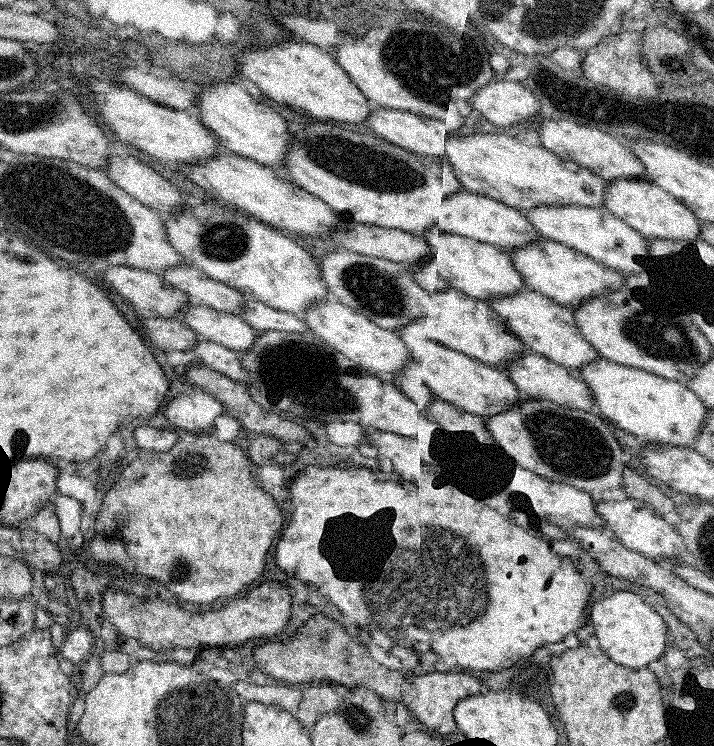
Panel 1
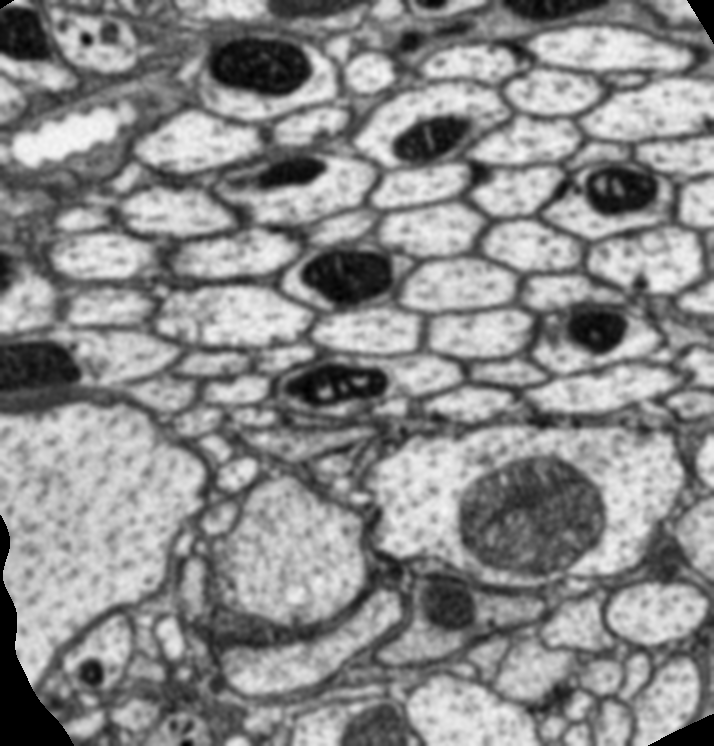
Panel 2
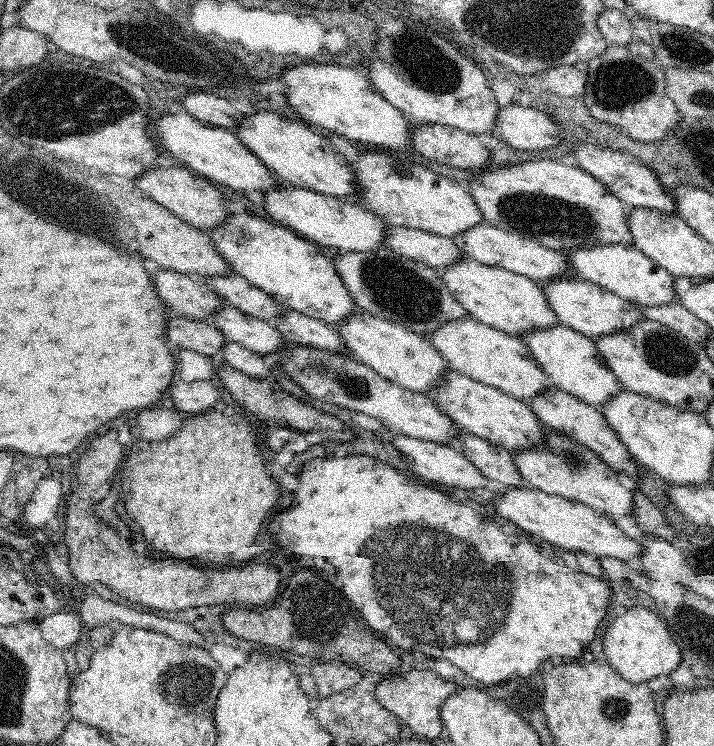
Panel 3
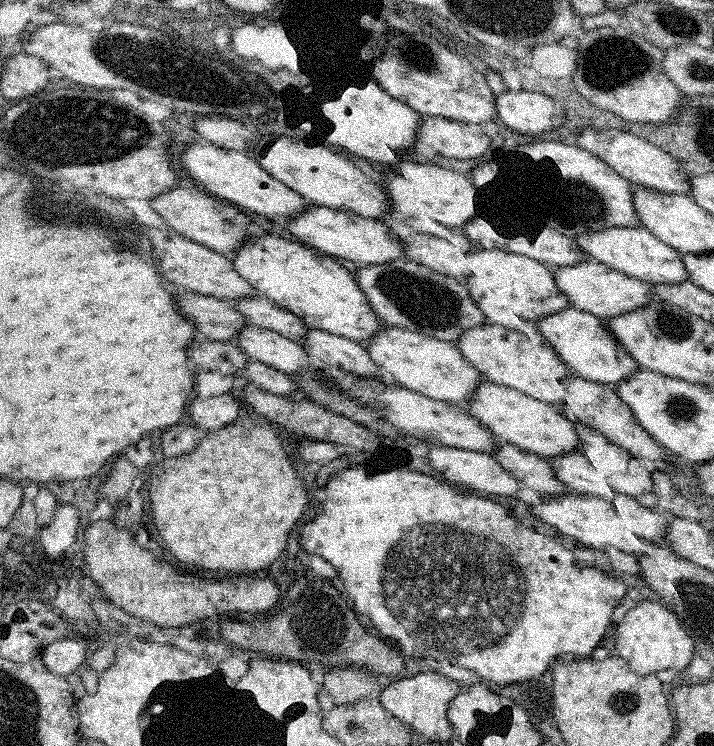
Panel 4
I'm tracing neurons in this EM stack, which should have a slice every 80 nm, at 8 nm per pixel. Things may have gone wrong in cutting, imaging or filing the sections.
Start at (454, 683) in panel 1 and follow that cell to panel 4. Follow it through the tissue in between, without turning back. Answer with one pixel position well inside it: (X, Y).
(422, 701)

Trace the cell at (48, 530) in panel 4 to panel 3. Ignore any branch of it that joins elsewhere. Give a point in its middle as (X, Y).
(42, 509)

